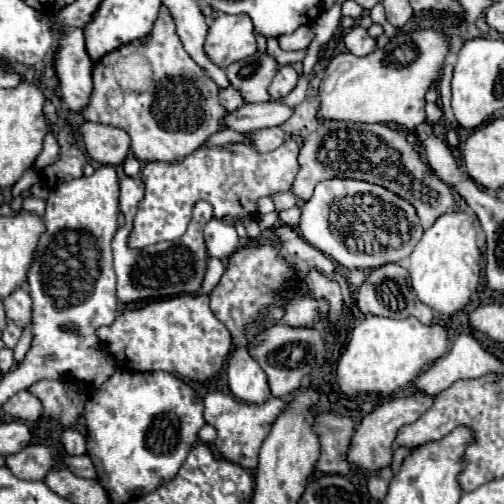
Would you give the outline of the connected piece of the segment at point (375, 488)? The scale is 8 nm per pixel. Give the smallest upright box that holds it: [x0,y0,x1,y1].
[368,466,392,500]

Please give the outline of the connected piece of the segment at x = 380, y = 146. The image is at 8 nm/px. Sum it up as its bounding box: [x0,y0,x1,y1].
[292,120,454,230]

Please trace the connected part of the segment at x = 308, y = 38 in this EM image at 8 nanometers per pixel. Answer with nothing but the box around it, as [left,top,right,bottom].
[278,26,316,50]

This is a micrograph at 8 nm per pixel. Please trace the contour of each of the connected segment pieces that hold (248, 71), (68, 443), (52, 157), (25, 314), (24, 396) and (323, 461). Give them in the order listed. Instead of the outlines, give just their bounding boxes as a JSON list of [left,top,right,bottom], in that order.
[[226,52,278,102],[60,428,86,456],[35,127,60,170],[4,288,32,328],[2,392,42,422],[312,412,354,474]]

